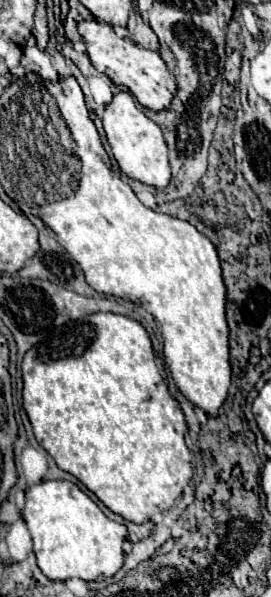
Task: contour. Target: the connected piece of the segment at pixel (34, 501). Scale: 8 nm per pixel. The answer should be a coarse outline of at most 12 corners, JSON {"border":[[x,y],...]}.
{"border":[[72,481],[26,493],[24,521],[52,581],[124,565],[128,529]]}

